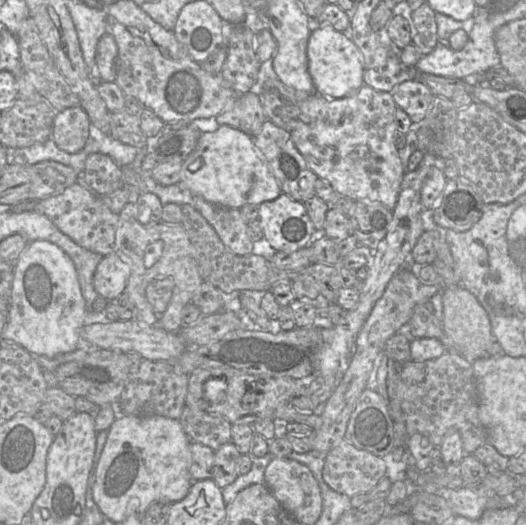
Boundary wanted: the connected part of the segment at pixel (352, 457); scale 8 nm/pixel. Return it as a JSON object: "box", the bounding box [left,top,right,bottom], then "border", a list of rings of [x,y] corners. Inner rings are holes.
{"box":[324,438,385,497],"border":[[[345,438],[324,455],[324,481],[332,490],[349,497],[370,492],[385,475],[383,457],[359,449]]]}

